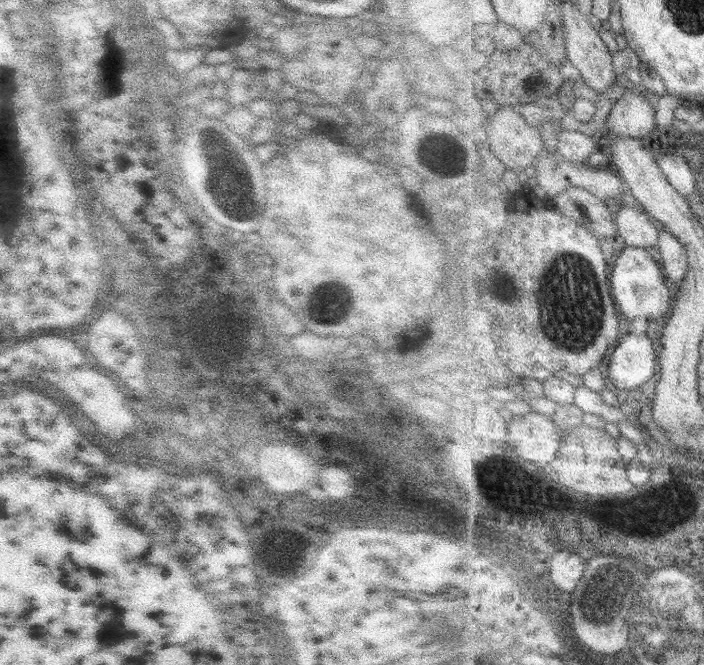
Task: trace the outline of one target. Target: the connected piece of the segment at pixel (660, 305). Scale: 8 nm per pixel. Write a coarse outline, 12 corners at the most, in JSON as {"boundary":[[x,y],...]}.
{"boundary":[[626,247],[612,274],[619,310],[660,320],[673,310],[651,249]]}

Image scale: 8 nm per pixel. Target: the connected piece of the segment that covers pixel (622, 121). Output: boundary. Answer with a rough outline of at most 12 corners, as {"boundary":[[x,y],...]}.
{"boundary":[[626,89],[606,121],[612,135],[646,140],[657,107]]}

